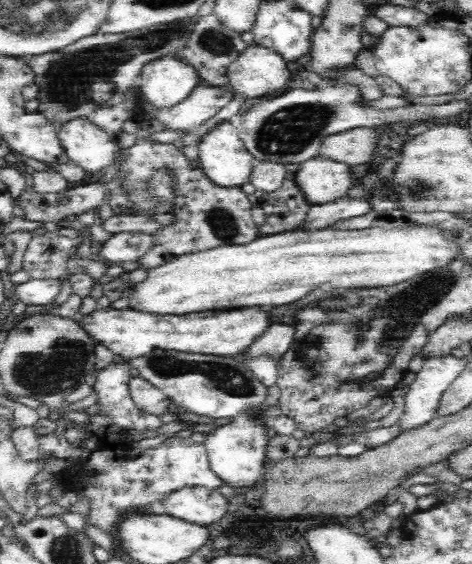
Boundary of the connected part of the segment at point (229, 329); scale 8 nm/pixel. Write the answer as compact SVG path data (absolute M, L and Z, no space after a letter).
M110 307L96 310L80 322L87 327L96 343L103 342L110 351L126 360L138 359L156 351L235 356L270 324L269 317L258 308L160 314L138 311L132 307L121 310Z

